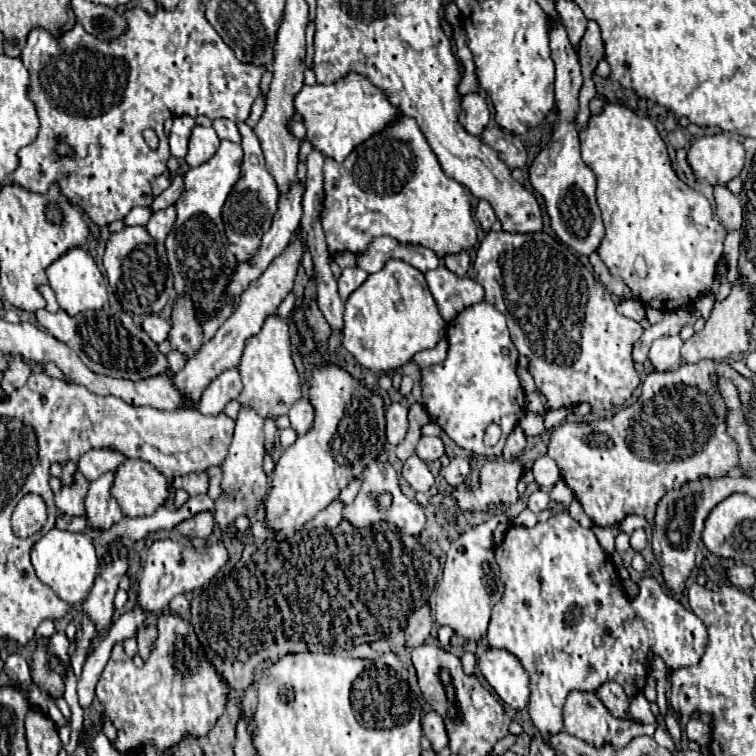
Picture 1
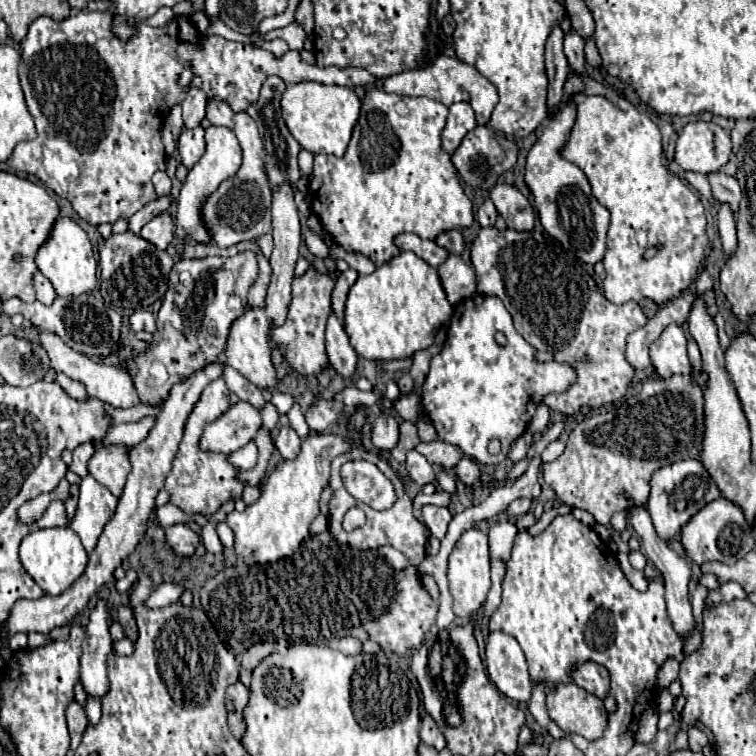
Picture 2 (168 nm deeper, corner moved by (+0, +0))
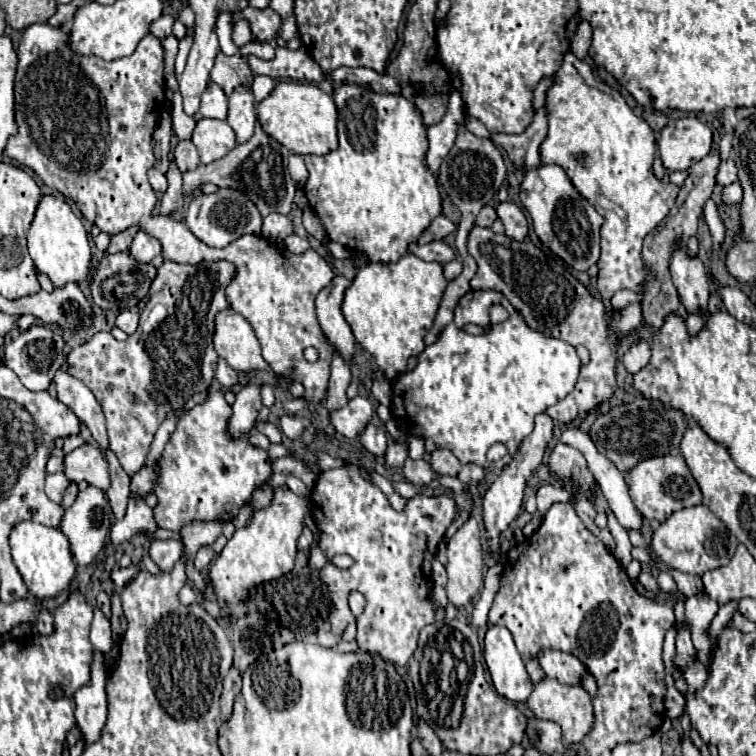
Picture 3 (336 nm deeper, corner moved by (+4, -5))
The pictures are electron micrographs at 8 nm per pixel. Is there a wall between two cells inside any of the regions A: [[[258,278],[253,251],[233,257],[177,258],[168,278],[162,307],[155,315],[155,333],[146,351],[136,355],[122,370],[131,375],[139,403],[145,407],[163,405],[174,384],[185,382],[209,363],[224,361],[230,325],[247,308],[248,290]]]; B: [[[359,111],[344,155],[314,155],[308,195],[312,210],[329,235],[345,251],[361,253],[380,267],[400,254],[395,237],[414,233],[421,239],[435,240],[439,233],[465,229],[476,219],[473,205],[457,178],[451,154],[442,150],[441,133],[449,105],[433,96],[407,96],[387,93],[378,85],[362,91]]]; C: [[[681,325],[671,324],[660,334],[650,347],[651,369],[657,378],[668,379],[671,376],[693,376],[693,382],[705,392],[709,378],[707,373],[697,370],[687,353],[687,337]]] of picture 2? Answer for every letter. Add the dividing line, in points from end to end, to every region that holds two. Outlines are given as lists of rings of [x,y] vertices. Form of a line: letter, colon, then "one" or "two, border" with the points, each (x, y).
A: one
B: one
C: one

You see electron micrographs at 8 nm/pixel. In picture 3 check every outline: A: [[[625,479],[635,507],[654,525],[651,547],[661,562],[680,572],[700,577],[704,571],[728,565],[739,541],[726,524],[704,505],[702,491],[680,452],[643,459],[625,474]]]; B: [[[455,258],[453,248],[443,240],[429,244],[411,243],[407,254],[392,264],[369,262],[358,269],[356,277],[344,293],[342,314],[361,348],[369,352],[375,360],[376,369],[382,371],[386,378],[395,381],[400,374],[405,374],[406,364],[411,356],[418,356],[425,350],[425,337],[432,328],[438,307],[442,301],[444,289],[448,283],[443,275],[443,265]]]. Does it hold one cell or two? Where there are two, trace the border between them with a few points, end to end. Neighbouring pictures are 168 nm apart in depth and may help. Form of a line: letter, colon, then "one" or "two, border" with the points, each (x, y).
A: two, border (702, 503), (674, 511), (661, 523), (654, 526)
B: two, border (407, 253), (413, 253), (425, 261), (438, 261), (442, 265)

